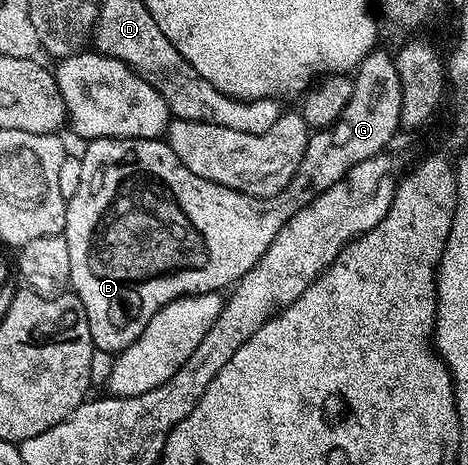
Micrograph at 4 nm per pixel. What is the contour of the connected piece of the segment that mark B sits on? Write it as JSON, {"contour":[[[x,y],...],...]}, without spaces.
{"contour":[[[97,137],[86,142],[87,150],[81,153],[81,183],[73,186],[67,203],[65,227],[61,236],[69,243],[69,271],[71,272],[70,288],[76,297],[81,299],[85,307],[85,315],[89,319],[91,338],[95,340],[96,350],[115,349],[122,351],[135,342],[145,331],[149,319],[161,311],[170,301],[178,297],[193,297],[196,293],[213,293],[226,290],[240,281],[251,268],[270,249],[273,239],[271,234],[271,197],[251,197],[236,189],[213,183],[209,179],[201,179],[201,175],[193,175],[181,159],[171,150],[166,140],[153,137]]]}

